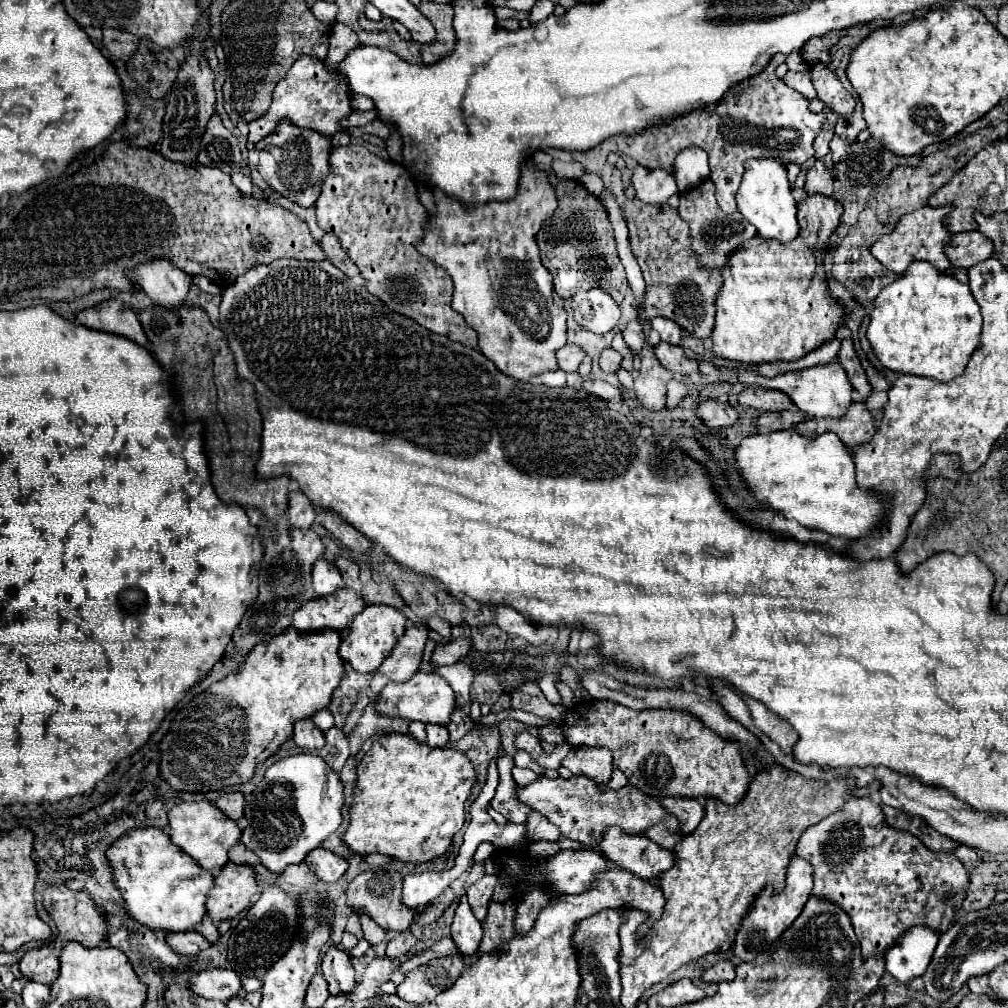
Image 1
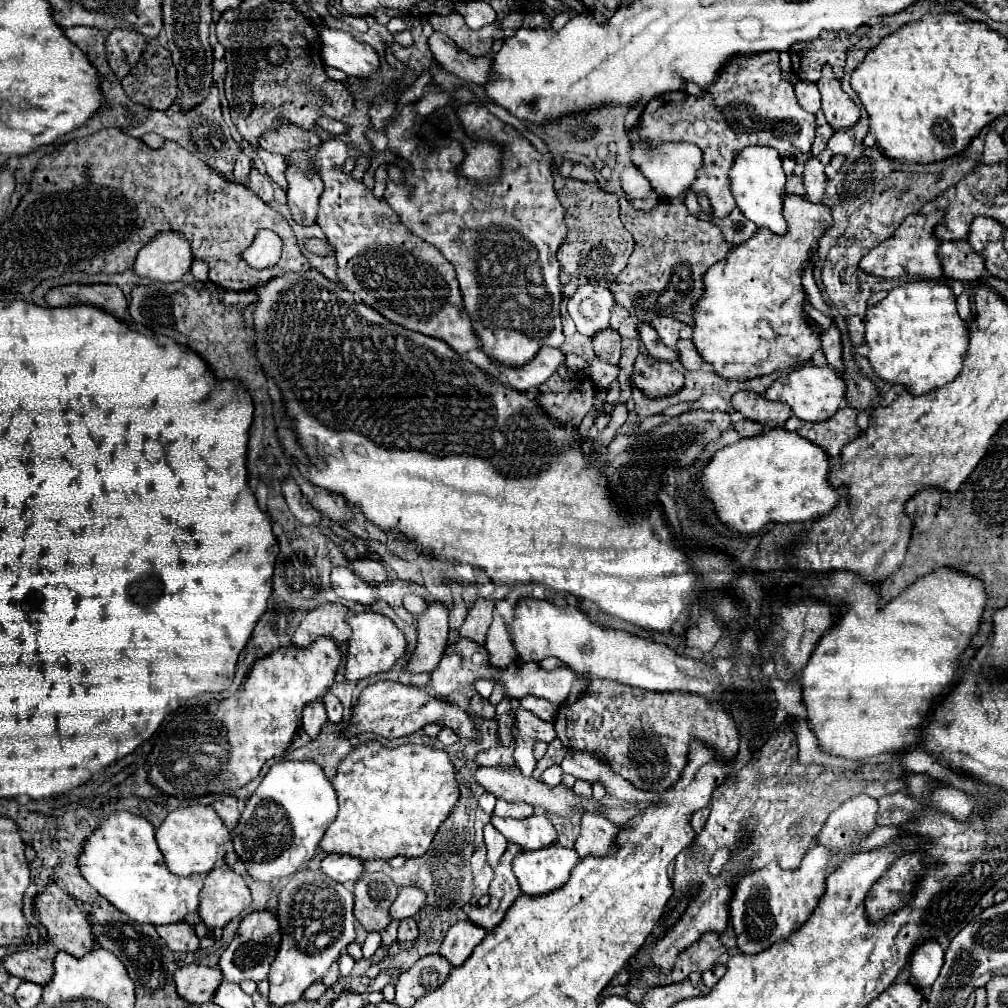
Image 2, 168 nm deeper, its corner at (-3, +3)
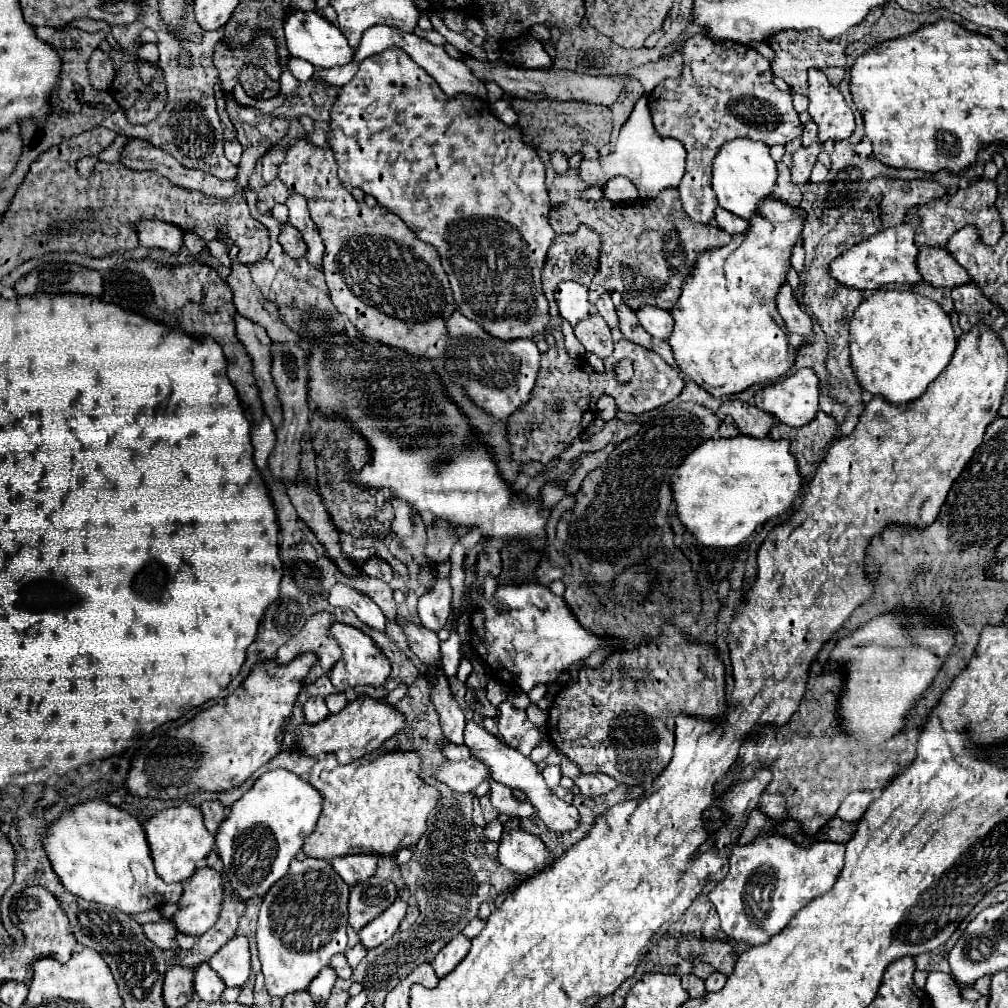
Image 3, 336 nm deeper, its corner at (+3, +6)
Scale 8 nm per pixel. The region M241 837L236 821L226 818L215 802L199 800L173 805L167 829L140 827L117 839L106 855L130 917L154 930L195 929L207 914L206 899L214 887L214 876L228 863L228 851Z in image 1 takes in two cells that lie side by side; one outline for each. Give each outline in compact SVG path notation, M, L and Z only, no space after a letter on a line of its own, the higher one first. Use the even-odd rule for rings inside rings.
M207 800L180 802L173 805L168 811L167 832L174 846L179 847L186 855L190 855L198 866L214 875L228 863L229 849L242 837L242 830L236 821L226 818L226 815L215 806L215 802Z
M132 829L117 839L106 855L126 910L138 923L154 930L183 932L195 929L205 918L206 899L214 887L215 875L174 846L167 829Z

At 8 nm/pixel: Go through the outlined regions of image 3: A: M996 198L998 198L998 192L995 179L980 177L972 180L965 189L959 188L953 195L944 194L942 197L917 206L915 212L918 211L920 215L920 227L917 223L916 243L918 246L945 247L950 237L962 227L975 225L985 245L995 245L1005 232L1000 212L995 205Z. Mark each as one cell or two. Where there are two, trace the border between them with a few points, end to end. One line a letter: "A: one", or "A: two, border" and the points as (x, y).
A: one

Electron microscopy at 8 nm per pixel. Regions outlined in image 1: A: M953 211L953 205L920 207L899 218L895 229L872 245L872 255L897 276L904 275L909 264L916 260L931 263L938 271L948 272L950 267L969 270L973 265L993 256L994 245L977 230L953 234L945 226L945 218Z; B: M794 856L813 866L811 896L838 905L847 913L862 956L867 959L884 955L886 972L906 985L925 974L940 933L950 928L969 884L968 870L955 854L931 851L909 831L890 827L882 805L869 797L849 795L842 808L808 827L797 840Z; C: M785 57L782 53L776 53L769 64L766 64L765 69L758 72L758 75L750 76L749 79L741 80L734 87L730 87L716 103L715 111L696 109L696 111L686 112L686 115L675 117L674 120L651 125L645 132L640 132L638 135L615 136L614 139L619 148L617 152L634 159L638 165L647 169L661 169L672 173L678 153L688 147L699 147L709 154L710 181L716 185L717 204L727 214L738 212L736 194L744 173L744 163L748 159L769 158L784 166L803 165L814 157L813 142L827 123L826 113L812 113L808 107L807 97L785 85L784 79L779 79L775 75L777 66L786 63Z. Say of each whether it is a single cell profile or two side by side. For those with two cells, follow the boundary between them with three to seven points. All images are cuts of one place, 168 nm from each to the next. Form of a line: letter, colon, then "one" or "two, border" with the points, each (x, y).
A: two, border (954, 234), (944, 246), (944, 255), (951, 266)
B: two, border (939, 934), (926, 926), (915, 925), (908, 929), (883, 954)
C: one

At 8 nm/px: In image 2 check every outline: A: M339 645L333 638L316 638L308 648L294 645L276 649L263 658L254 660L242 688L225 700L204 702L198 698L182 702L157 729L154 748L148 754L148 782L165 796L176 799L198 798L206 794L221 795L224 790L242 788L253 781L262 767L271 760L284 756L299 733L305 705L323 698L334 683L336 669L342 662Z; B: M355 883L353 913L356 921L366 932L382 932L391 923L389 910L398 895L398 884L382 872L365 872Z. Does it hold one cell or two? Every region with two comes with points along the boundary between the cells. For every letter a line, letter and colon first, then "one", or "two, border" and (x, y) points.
A: one
B: one

